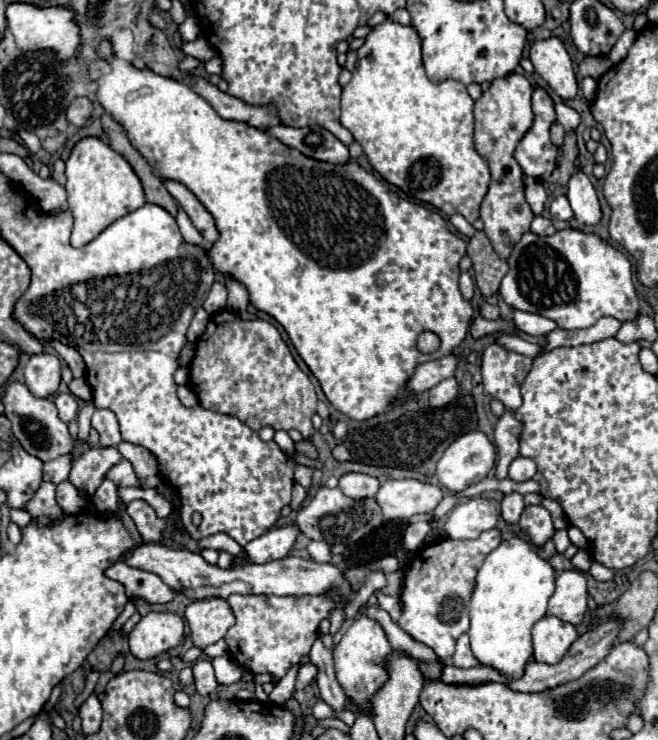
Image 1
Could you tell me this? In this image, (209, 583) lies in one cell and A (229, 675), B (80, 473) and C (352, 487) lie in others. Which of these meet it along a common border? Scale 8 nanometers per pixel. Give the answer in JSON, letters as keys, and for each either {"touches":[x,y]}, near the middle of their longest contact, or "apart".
{"A":"apart","B":"apart","C":"apart"}

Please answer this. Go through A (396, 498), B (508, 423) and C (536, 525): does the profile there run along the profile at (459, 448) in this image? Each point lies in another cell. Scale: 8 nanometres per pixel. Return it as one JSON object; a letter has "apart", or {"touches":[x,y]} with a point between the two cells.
{"A":{"touches":[441,487]},"B":{"touches":[495,451]},"C":"apart"}

